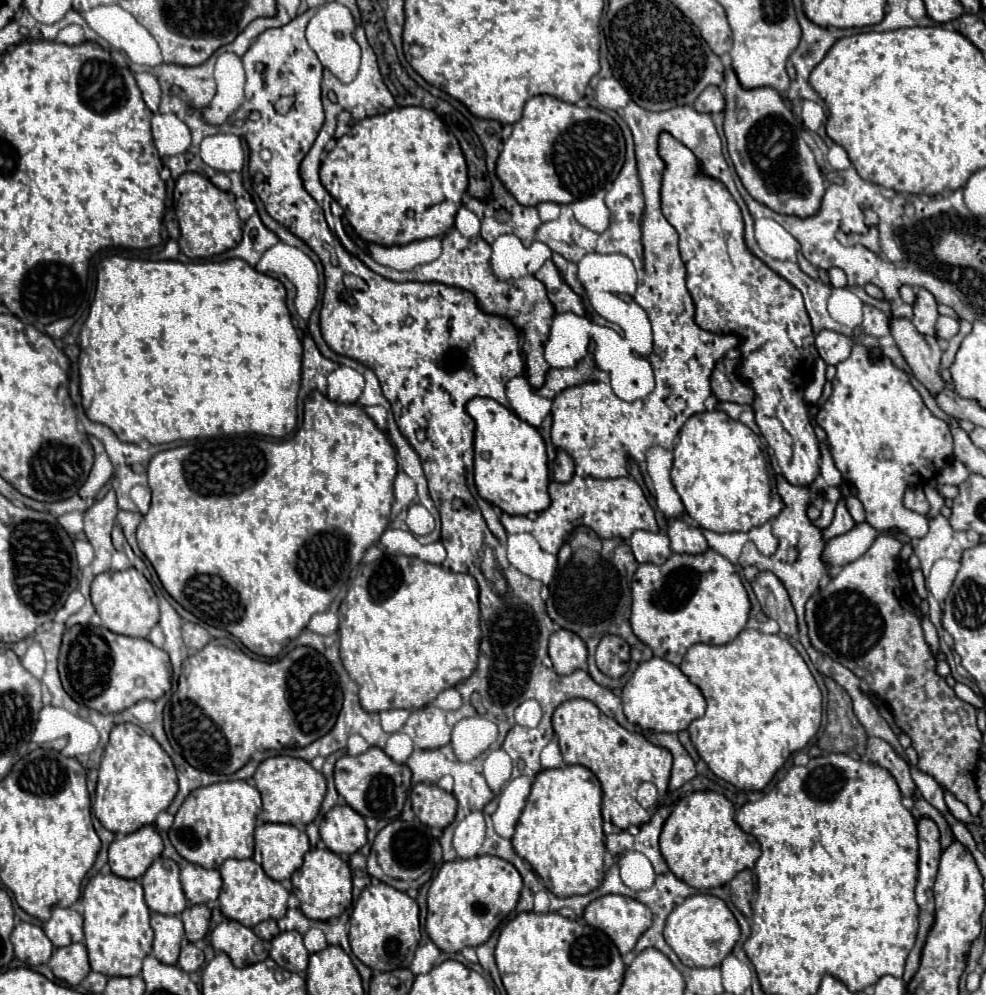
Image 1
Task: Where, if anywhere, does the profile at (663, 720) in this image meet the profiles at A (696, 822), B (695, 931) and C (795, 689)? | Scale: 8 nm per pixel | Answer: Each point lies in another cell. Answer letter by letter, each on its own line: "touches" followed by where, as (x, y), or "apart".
A: apart
B: apart
C: touches (699, 689)

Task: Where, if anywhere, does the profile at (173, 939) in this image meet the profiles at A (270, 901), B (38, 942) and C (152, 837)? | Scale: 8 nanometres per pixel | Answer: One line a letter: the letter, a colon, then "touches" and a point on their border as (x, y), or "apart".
A: apart
B: apart
C: apart

